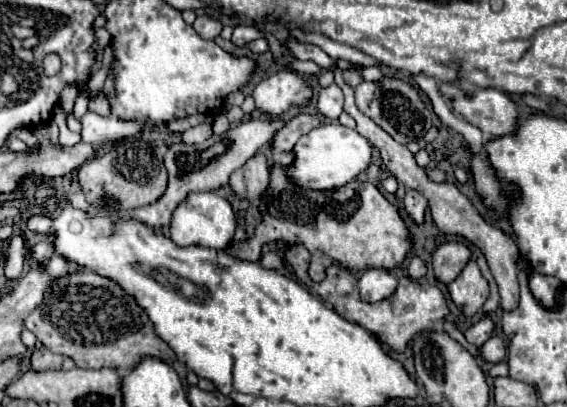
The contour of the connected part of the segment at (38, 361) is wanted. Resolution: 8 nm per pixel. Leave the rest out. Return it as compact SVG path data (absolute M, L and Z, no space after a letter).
M47 347L35 349L31 355L31 365L35 371L53 371L53 369L59 369L61 363L63 363L63 357L51 353Z

